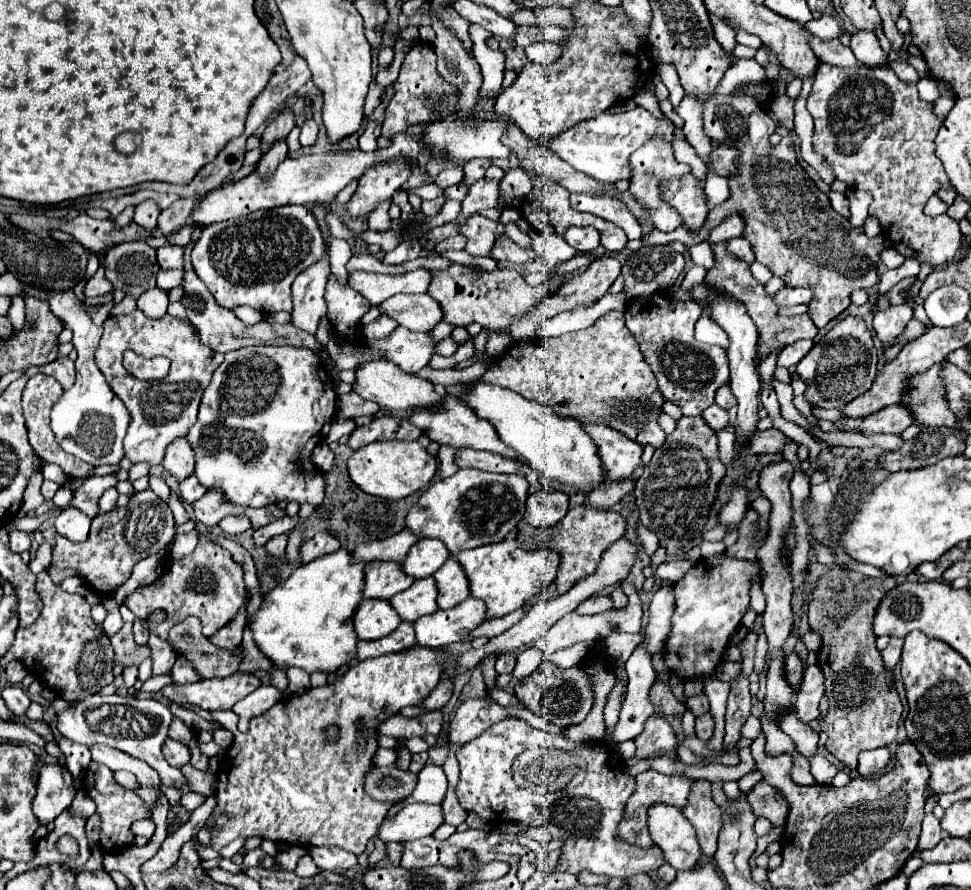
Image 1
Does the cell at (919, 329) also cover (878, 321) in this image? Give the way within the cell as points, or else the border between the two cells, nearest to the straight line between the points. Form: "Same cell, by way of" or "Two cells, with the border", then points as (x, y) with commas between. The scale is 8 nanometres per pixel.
Two cells, with the border (895, 344), (896, 339), (904, 332), (904, 330), (906, 330), (905, 327), (907, 326), (909, 321), (912, 318), (914, 318)

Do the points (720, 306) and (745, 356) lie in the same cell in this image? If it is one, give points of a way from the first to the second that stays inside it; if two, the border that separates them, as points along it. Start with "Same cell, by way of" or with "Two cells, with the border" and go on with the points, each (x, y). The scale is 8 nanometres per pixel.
Same cell, by way of (745, 351)

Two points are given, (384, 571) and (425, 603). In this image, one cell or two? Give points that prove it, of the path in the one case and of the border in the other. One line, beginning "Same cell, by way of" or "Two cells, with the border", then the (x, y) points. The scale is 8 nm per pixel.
Two cells, with the border (389, 601), (395, 594), (404, 592), (409, 586), (412, 586), (415, 579)

